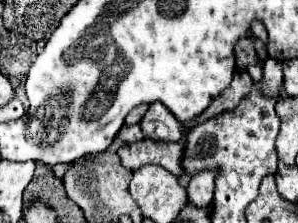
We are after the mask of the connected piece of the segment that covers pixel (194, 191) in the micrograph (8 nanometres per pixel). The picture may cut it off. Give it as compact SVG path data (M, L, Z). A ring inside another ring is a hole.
M199 171L191 177L187 193L189 201L197 207L209 207L213 201L213 183L215 183L217 171Z

